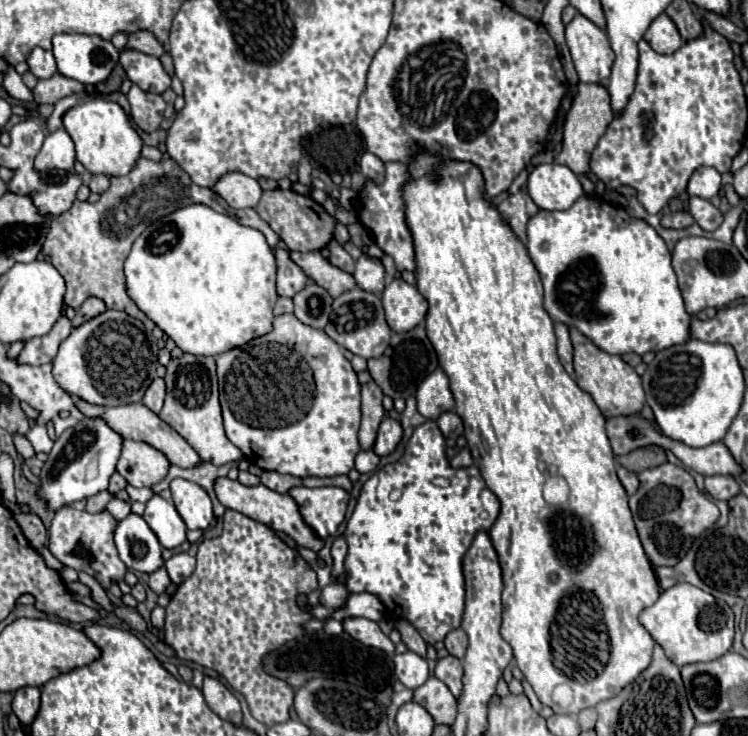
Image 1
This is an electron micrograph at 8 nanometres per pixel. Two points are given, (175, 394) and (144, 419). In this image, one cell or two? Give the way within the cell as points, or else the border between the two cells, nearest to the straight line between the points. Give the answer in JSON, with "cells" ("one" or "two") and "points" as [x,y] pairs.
{"cells":"two","points":[[160,415],[160,418],[166,424],[169,424],[182,438],[188,441],[188,444],[196,450],[204,462]]}

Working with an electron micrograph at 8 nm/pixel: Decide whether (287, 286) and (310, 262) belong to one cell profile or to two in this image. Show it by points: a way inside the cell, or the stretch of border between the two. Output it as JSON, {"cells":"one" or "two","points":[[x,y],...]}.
{"cells":"two","points":[[289,251],[288,254],[290,260],[292,260],[292,262],[295,262],[302,269],[302,272],[304,272],[304,274],[309,278],[309,281]]}

